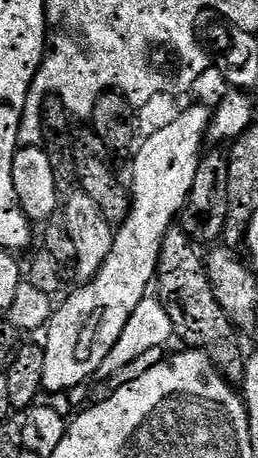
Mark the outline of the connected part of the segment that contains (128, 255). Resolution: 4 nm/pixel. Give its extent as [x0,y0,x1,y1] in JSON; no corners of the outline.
[42,104,212,393]

